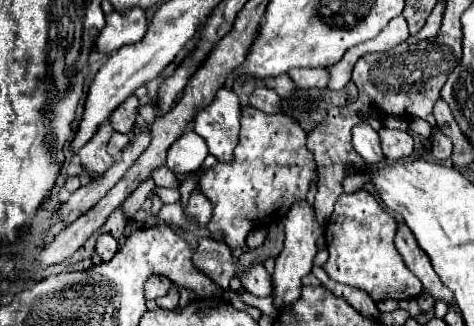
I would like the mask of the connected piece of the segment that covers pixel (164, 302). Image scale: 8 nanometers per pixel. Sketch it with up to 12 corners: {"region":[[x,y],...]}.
{"region":[[171,286],[167,296],[157,298],[159,308],[175,310],[179,304],[179,290]]}

